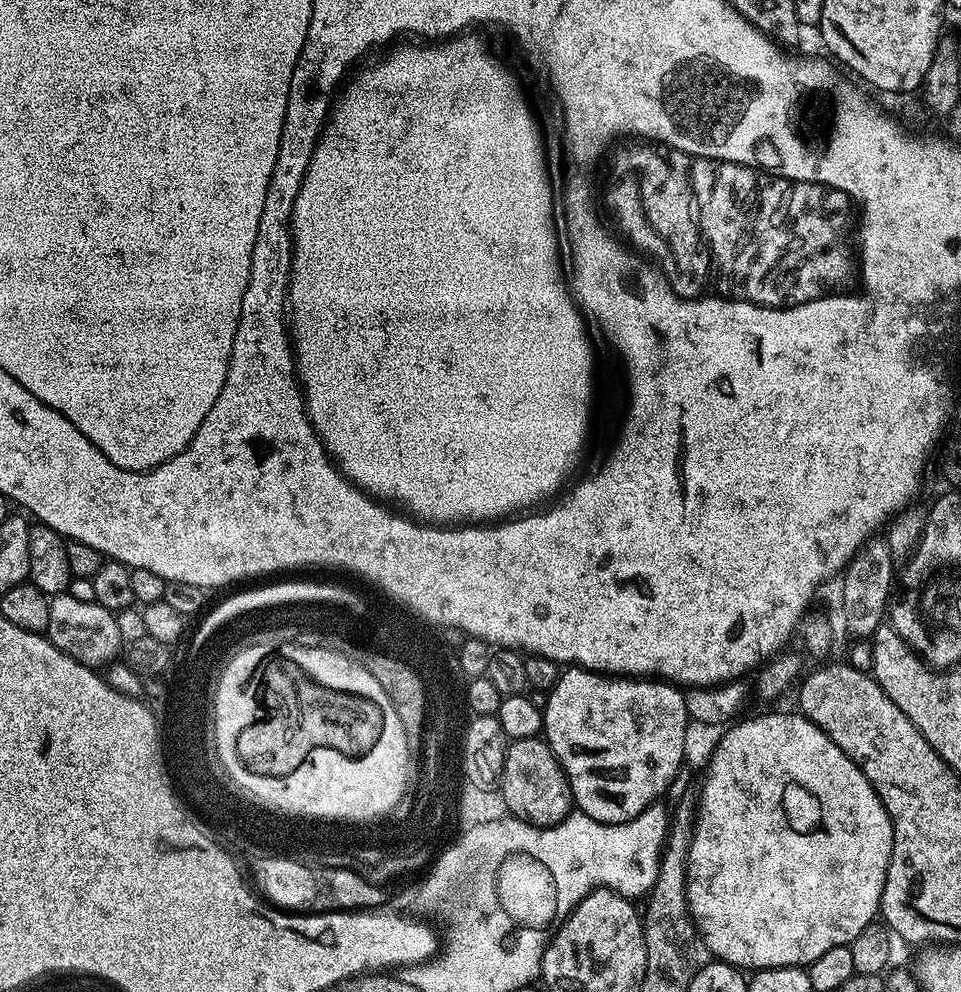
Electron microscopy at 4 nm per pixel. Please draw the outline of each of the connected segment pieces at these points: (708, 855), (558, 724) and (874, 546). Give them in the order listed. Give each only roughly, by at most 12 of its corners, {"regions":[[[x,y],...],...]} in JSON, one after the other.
{"regions":[[[799,711],[725,731],[685,898],[741,970],[877,919],[892,819]],[[568,666],[542,736],[579,811],[638,818],[684,763],[684,692]],[[883,539],[860,548],[842,578],[842,616],[869,639],[890,606],[896,564]]]}

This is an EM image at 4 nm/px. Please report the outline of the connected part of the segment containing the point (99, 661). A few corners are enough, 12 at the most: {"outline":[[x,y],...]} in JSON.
{"outline":[[51,597],[45,635],[93,670],[119,657],[115,613]]}

